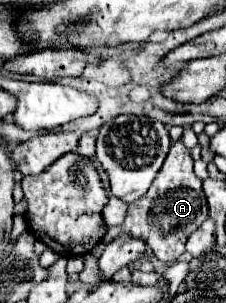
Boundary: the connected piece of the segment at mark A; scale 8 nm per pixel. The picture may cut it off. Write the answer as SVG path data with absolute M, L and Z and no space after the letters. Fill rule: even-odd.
M180 140L172 142L164 166L156 174L150 190L140 200L128 206L126 220L120 226L108 226L102 242L108 244L120 234L130 234L134 238L144 240L144 244L154 252L158 260L176 260L184 252L188 236L208 218L208 202L202 192L202 180L194 174L192 164L194 160L190 156L190 150Z

